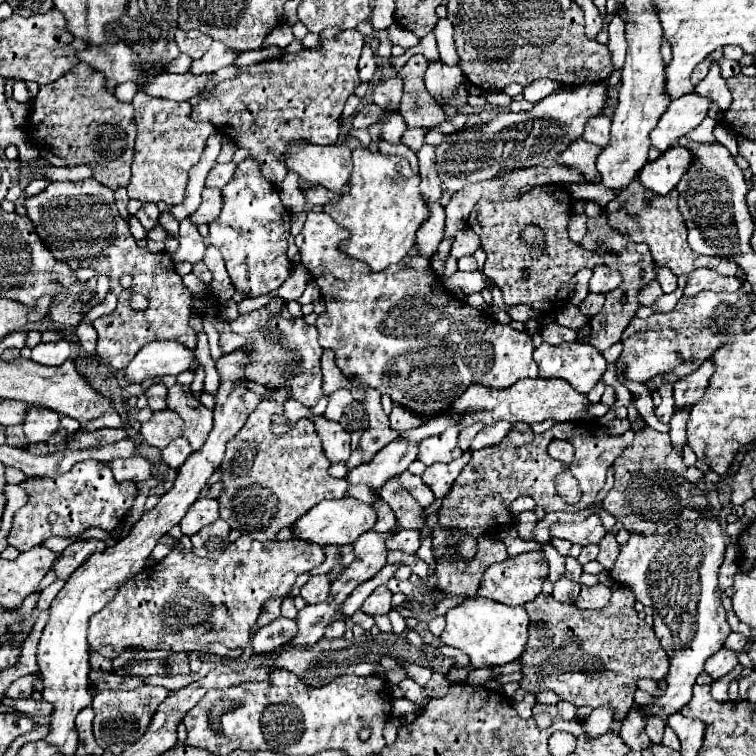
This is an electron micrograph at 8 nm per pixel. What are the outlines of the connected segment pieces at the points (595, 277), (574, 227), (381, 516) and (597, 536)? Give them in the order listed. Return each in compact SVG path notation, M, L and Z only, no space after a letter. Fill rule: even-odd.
M606 264L596 266L593 270L592 280L590 280L590 292L610 292L614 288L618 288L618 284L622 282L622 276L618 270L608 268Z
M572 214L570 218L570 228L568 228L568 236L572 242L582 242L586 234L586 214Z
M382 500L376 502L376 504L374 504L374 510L376 510L376 514L378 514L378 522L376 522L376 526L374 526L376 532L390 532L392 528L398 526L396 516L394 516L392 508L386 506L386 502L382 502Z
M590 514L584 522L578 524L556 524L552 528L552 536L570 540L572 544L588 546L588 544L598 544L604 538L604 526L598 514Z

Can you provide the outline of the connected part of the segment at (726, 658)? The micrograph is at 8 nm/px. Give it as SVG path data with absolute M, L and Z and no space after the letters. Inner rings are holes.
M722 648L714 656L710 656L710 660L706 660L704 672L708 672L712 676L712 680L718 680L718 678L726 676L728 672L732 672L736 668L736 664L738 664L736 652L728 650L728 648Z

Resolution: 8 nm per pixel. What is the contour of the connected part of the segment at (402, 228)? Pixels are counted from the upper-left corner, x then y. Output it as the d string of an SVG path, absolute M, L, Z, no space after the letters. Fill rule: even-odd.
M358 146L352 152L352 176L350 190L340 196L338 202L324 206L338 226L350 232L350 238L340 244L340 252L352 260L360 260L370 266L372 272L380 272L390 264L398 264L414 246L414 232L418 224L426 220L428 208L420 196L420 176L412 172L408 160L384 154L372 154L368 148Z

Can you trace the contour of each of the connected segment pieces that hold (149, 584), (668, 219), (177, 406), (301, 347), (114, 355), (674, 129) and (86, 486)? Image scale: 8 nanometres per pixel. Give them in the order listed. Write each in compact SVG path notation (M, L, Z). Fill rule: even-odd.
M164 534L164 536L160 538L160 544L172 546L170 554L168 554L166 558L162 558L160 562L156 562L154 566L144 568L138 576L134 576L134 578L128 580L126 584L122 584L122 586L116 590L116 596L114 596L98 614L94 614L94 616L90 618L90 648L96 650L96 652L100 652L104 658L114 658L114 656L118 656L122 650L132 648L132 646L136 646L136 648L146 648L146 650L158 650L158 648L162 648L162 650L182 652L182 650L202 650L204 644L208 644L208 642L222 642L222 644L228 646L228 648L246 648L248 642L250 642L250 630L252 630L254 624L258 622L258 618L260 618L260 614L262 614L262 610L264 610L264 604L266 604L268 600L272 600L274 596L286 596L286 594L292 590L292 586L294 586L294 582L296 582L296 576L298 576L300 572L308 572L308 570L312 570L312 568L316 568L316 566L320 566L320 564L324 562L324 550L322 550L322 546L318 546L318 544L314 544L314 542L304 542L304 540L288 540L288 542L272 540L272 542L258 542L258 540L252 540L252 538L248 538L248 536L242 534L238 540L230 543L224 554L222 554L218 560L200 558L200 556L194 556L192 552L188 552L188 550L182 550L180 540L172 538L170 534Z
M636 188L634 196L628 200L628 196L618 196L606 206L608 212L608 226L626 234L632 242L646 242L650 246L652 258L656 264L666 266L672 270L672 274L690 274L696 268L710 268L720 274L736 274L738 266L734 262L728 262L726 258L712 258L712 256L700 256L696 254L688 242L686 242L686 224L682 220L682 214L678 212L678 192L672 190L666 196L654 194L646 188Z
M178 384L168 388L168 408L182 416L186 424L184 436L188 438L190 446L198 450L206 442L212 430L214 412L206 408L188 386L178 386Z
M260 308L250 314L240 314L234 322L218 320L216 328L220 332L222 352L234 352L234 348L254 348L254 364L250 364L250 372L246 372L252 382L266 388L290 384L292 398L310 408L322 398L322 346L318 344L316 326L306 324L304 318L292 318L292 314L286 310L282 320L270 320L266 310Z
M94 178L80 182L50 182L40 194L26 198L24 202L28 218L34 222L38 236L54 252L56 260L70 264L72 270L92 268L98 274L106 274L110 290L118 298L118 306L112 314L94 320L98 330L98 356L124 370L128 362L138 354L142 346L154 340L176 340L188 348L196 348L196 332L188 328L186 318L192 314L192 294L182 284L182 278L174 270L174 262L168 252L150 252L140 248L130 234L128 222L118 214L114 204L114 190L98 184ZM122 274L132 276L132 288L122 288ZM142 294L148 300L146 310L130 308L130 296Z
M684 94L678 100L672 100L658 126L650 132L650 144L660 152L668 150L680 136L692 132L706 118L708 106L710 100L698 94Z
M92 458L74 464L70 472L58 478L30 476L20 486L26 490L28 502L20 510L16 510L8 536L8 544L18 548L18 552L30 550L50 536L76 538L82 530L90 526L98 526L106 532L112 532L136 500L134 482L116 482L108 462L98 462Z

